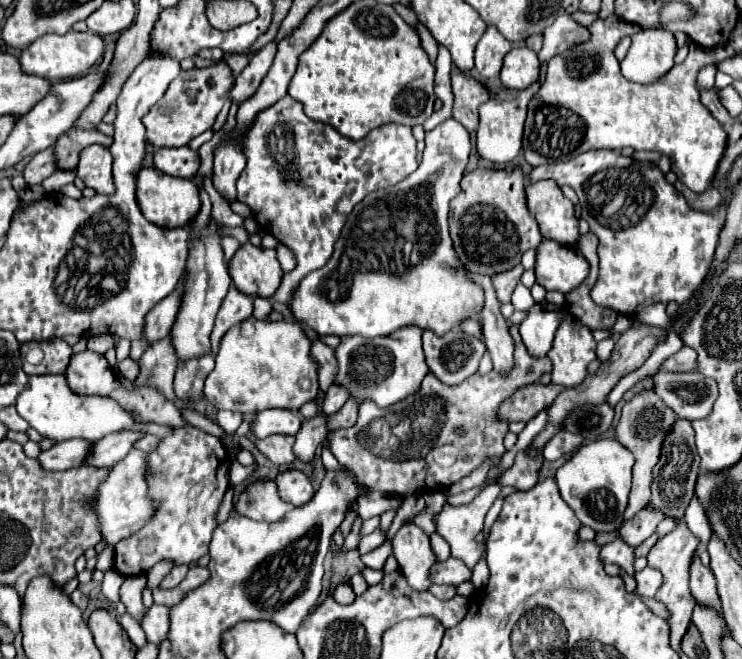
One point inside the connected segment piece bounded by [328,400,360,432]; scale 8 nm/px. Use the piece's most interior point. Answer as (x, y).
(347, 416)

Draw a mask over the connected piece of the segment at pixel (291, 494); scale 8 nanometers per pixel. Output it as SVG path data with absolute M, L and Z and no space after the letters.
M296 468L292 470L284 470L284 472L278 472L276 476L278 480L278 490L280 490L280 496L294 504L294 506L302 506L306 504L314 494L312 494L312 484L308 480L308 476Z

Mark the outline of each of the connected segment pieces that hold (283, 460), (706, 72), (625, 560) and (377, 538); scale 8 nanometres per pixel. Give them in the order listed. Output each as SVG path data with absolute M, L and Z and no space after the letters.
M270 436L266 440L254 440L254 444L274 464L292 464L292 462L296 462L296 454L292 452L294 436Z
M706 66L698 74L697 77L697 88L710 89L715 84L715 75L717 72L716 66Z
M620 538L606 544L602 550L600 550L600 562L602 564L618 564L622 566L630 576L634 576L634 548L630 548L626 542L622 542Z
M376 528L372 534L368 534L368 536L362 538L362 542L360 542L360 554L366 554L366 552L378 548L382 542L384 542L384 534L382 534L380 528Z

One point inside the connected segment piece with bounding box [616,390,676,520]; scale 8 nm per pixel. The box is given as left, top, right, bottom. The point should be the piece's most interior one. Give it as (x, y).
(644, 419)

